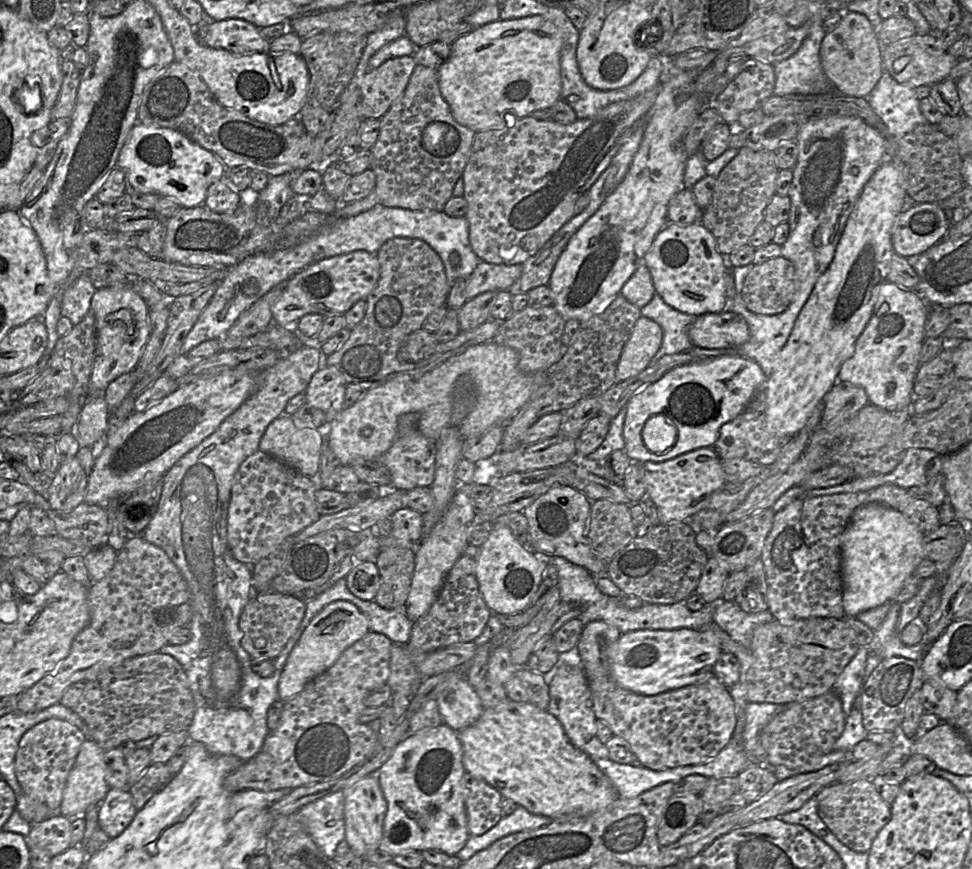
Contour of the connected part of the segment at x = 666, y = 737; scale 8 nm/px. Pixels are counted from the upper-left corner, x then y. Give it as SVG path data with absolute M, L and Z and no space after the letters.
M594 620L584 625L577 643L596 719L605 722L613 735L621 737L629 744L639 765L651 770L661 771L679 766L697 765L716 757L729 743L736 726L735 704L728 689L714 675L694 685L653 696L640 695L624 689L615 682L610 672L611 646L620 635L615 626L602 620Z

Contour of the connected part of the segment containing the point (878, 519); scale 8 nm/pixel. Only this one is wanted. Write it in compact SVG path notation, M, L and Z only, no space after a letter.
M865 504L853 512L841 537L843 608L846 616L856 617L892 600L925 559L923 538L924 534L904 514L886 505Z

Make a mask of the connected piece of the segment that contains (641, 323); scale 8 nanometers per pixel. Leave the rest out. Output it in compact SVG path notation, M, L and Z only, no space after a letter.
M640 316L627 340L616 368L616 383L638 375L648 367L663 339L663 330L652 319Z

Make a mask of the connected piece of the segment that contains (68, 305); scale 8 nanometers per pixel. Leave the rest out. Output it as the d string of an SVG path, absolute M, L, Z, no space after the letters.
M83 273L73 284L62 287L61 317L67 317L73 325L80 323L88 313L96 291L88 273Z

